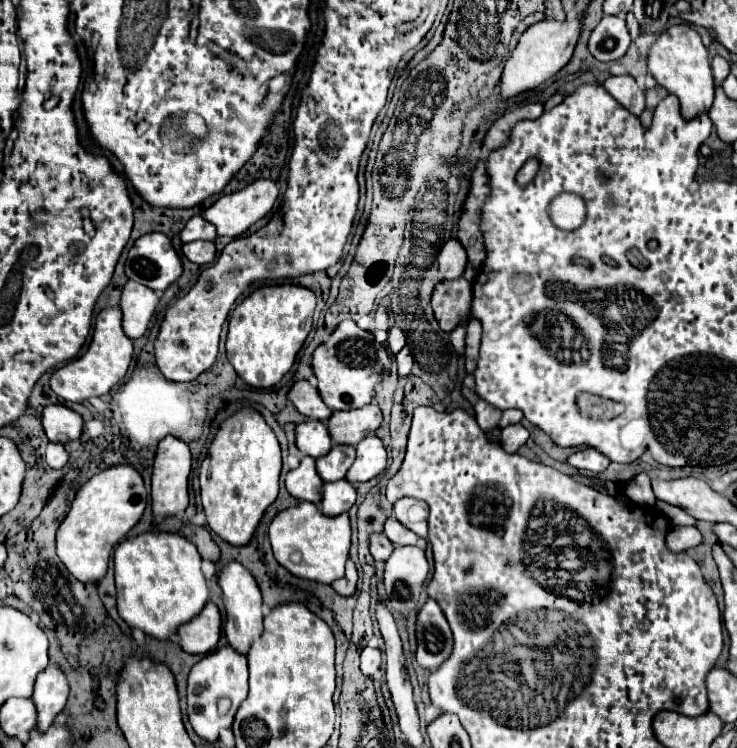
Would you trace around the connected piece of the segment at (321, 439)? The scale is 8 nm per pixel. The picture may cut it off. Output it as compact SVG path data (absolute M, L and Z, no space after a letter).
M303 421L295 427L295 445L309 457L323 457L331 449L327 427L321 421Z

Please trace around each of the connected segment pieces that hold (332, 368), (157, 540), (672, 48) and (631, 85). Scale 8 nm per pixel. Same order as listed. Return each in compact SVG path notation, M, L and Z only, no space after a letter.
M341 321L331 333L329 341L319 345L313 353L313 371L319 381L317 389L331 411L357 409L369 405L375 393L375 385L389 375L389 367L389 351L383 345L377 345L373 341L373 335L359 329L355 321Z
M141 533L115 549L115 585L119 615L157 639L169 639L207 603L209 589L197 547L179 533Z
M681 23L663 31L649 49L647 67L661 87L665 87L669 93L679 97L683 117L695 117L699 115L699 111L711 109L713 97L715 97L715 81L711 75L711 63L709 63L707 49L701 41L701 35L691 25Z
M619 75L609 77L603 87L633 115L641 115L645 109L645 91L639 89L635 79L631 75Z

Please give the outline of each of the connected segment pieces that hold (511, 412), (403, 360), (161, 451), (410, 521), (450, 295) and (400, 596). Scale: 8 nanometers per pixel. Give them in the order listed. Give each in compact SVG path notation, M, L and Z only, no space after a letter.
M508 409L503 411L500 427L504 428L510 424L519 423L524 417L523 412L519 409Z
M405 345L403 351L399 351L399 355L395 357L395 363L397 363L397 375L399 375L399 379L401 379L401 377L407 377L407 375L411 373L413 355L411 355L409 345Z
M167 435L157 443L157 453L153 459L153 471L151 471L151 507L155 517L183 517L187 505L189 505L189 481L191 473L191 453L187 443L183 443L177 437Z
M403 497L393 503L393 513L407 529L411 529L413 533L417 533L423 539L427 537L429 507L425 501L413 499L413 497Z
M465 277L441 281L433 289L431 297L433 313L439 323L439 329L449 333L453 331L463 315L467 315L471 305L471 283Z
M395 547L385 563L385 591L389 607L403 615L415 611L427 573L429 563L423 549Z

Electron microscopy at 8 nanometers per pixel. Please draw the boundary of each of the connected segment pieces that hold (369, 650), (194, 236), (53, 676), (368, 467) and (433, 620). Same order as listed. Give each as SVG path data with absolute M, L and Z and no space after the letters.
M365 647L361 653L361 673L373 677L381 667L381 651L375 647Z
M199 215L191 217L185 227L181 229L179 233L181 241L183 243L191 243L191 241L197 241L197 239L203 239L203 241L215 241L215 227L211 227L205 219L201 219Z
M49 665L39 673L31 701L37 709L37 731L47 731L53 719L63 711L69 695L69 685L57 665Z
M367 435L363 441L355 445L357 457L355 463L347 471L347 481L349 483L359 483L359 481L369 481L377 477L385 465L387 465L387 451L375 435Z
M427 599L425 605L419 609L415 635L417 635L415 659L421 667L433 671L435 667L439 667L439 663L447 659L447 655L451 655L453 647L451 627L433 599Z

